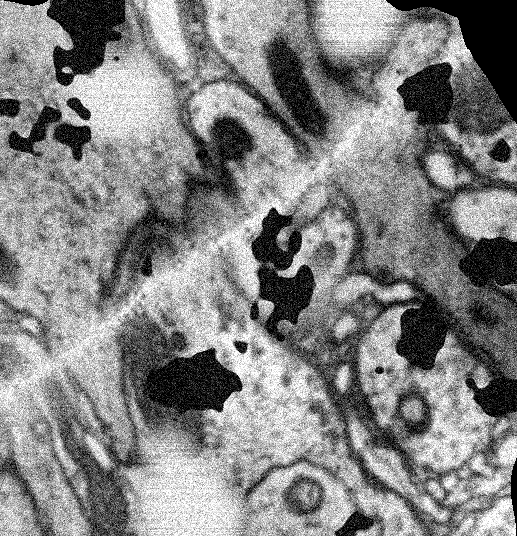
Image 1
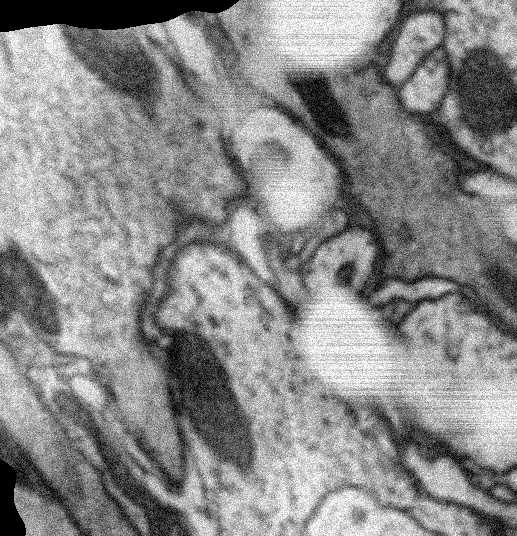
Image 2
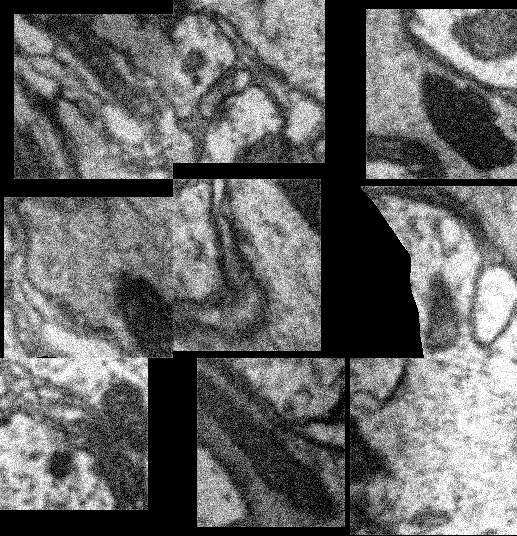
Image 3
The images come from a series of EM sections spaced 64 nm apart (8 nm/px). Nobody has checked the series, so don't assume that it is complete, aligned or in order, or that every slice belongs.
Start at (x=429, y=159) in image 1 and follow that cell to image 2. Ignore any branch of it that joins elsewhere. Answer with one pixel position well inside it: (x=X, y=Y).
(x=491, y=187)

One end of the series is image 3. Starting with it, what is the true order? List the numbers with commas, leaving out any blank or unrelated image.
3, 2, 1

